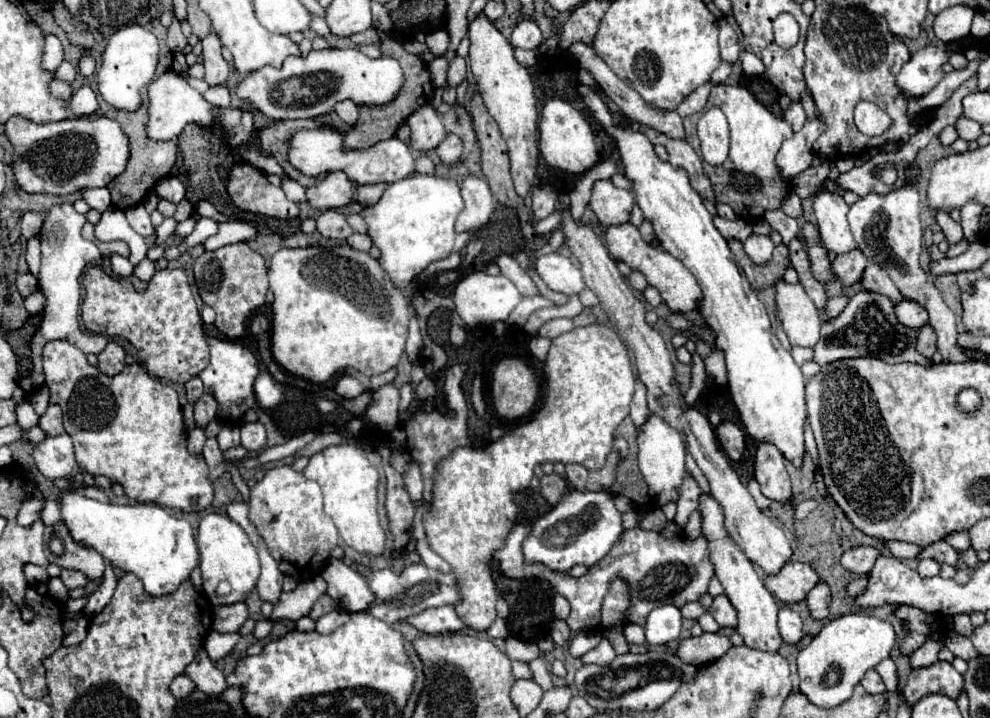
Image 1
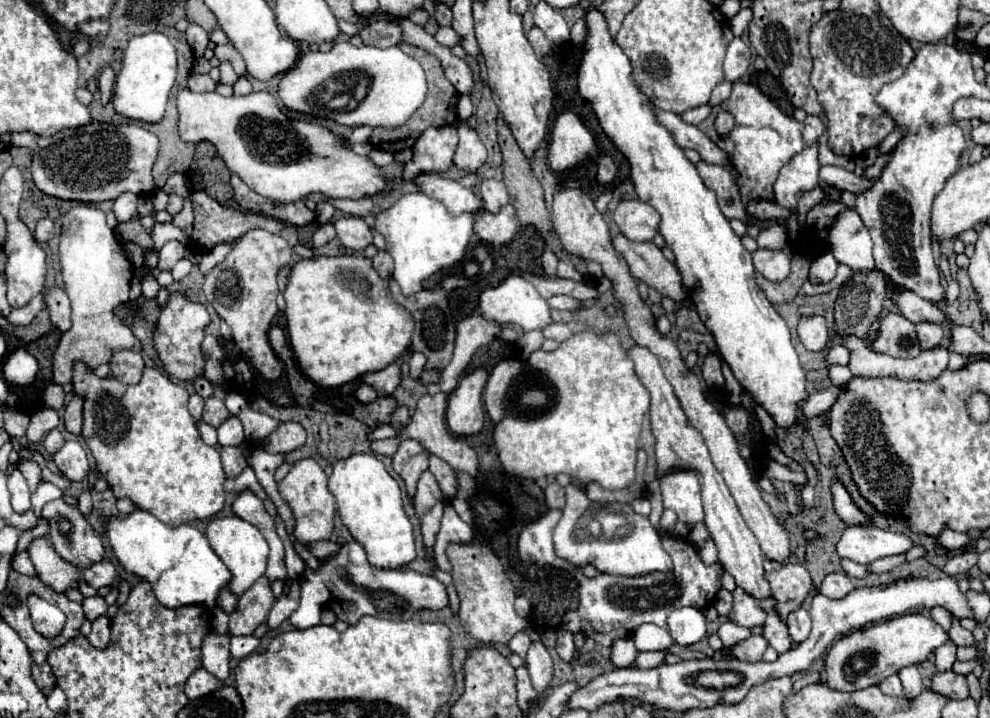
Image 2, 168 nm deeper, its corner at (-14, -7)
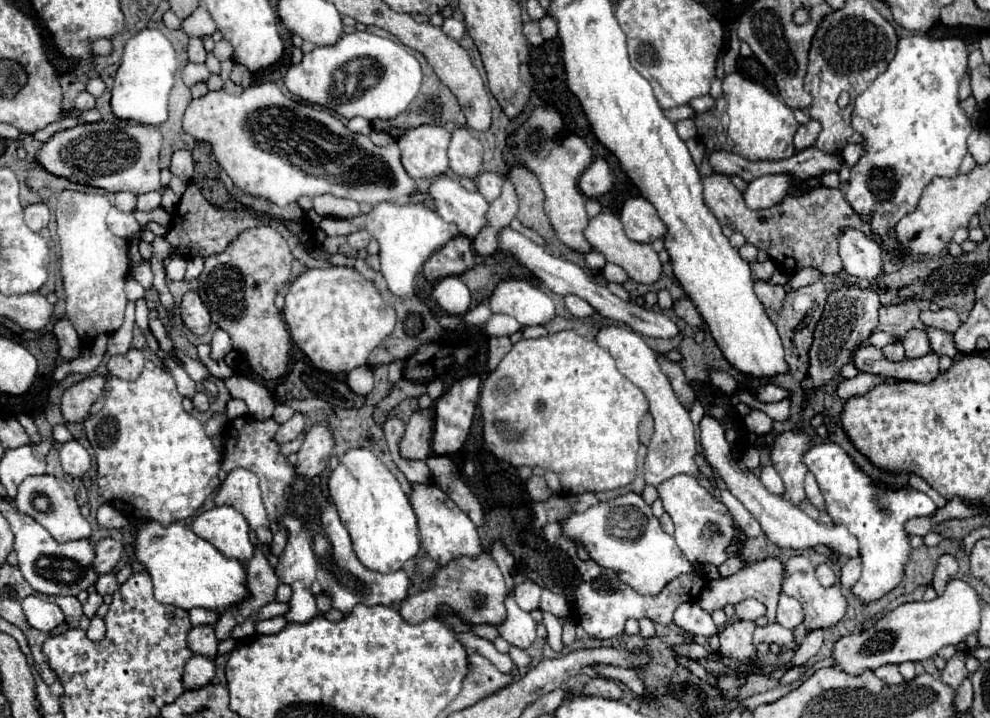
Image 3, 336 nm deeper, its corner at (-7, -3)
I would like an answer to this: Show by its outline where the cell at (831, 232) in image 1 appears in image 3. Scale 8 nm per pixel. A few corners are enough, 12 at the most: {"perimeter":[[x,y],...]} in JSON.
{"perimeter":[[845,230],[839,256],[847,274],[875,280],[883,250],[859,230]]}

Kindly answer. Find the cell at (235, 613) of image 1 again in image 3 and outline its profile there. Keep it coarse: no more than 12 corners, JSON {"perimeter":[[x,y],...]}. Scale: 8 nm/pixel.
{"perimeter":[[255,548],[247,562],[253,596],[239,604],[251,616],[273,602],[279,578],[267,556]]}

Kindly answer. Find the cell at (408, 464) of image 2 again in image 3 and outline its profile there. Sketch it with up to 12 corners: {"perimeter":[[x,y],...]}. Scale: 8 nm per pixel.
{"perimeter":[[413,412],[399,444],[401,456],[425,460],[431,454],[433,418]]}

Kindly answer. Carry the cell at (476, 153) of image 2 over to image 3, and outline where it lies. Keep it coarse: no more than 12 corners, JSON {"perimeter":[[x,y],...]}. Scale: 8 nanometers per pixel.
{"perimeter":[[467,128],[451,136],[449,164],[457,176],[475,178],[483,146]]}

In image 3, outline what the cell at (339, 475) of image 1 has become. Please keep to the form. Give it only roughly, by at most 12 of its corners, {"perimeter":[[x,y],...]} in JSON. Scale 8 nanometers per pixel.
{"perimeter":[[353,448],[328,494],[369,570],[417,556],[415,510],[371,450]]}

